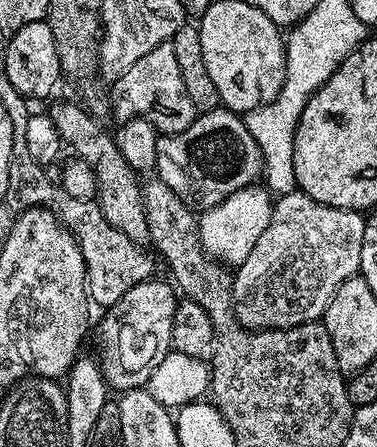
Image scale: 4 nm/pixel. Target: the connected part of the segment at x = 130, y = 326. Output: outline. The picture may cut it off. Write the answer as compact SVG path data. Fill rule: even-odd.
M159 277L150 278L145 283L128 289L128 293L124 293L119 303L113 303L111 307L105 308L103 315L106 316L98 323L96 355L100 360L102 376L106 379L107 388L114 390L115 387L118 393L145 388L146 382L152 377L152 369L156 369L156 365L160 365L160 361L164 361L164 357L171 351L172 317L176 317L180 299L175 288L169 282L167 283Z

